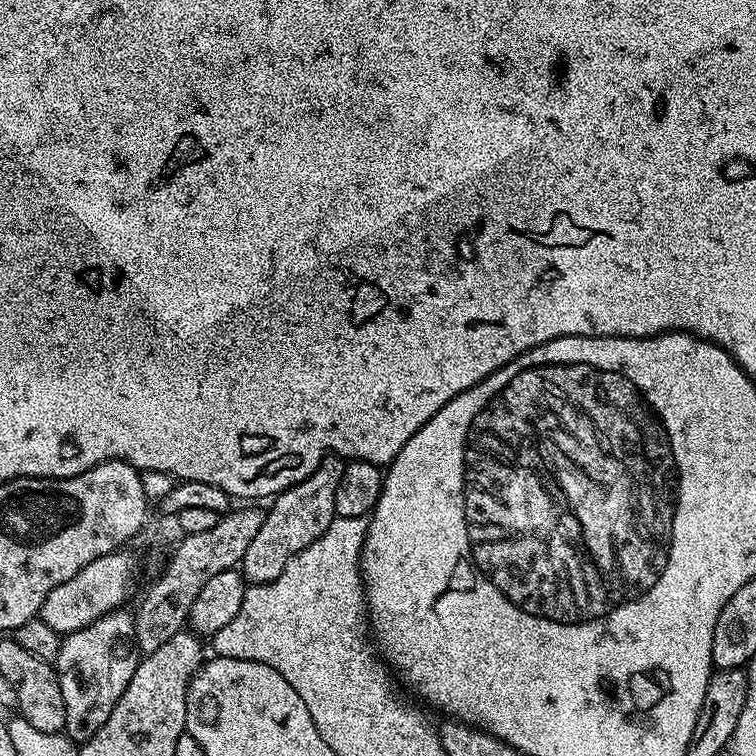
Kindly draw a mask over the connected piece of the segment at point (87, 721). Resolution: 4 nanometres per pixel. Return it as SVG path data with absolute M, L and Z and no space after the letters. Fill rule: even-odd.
M131 611L106 613L90 626L69 632L60 641L58 658L54 662L56 677L62 686L62 702L66 702L64 732L77 745L85 744L110 718L110 710L122 698L122 690L130 682L138 663L138 652L133 644L136 635Z

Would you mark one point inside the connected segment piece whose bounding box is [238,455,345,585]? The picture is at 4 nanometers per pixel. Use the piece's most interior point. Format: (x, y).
(298, 516)

